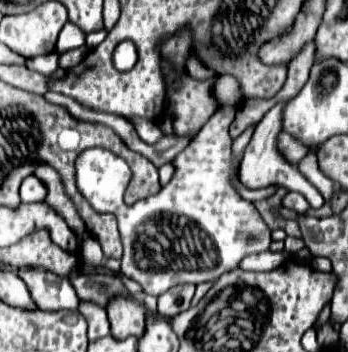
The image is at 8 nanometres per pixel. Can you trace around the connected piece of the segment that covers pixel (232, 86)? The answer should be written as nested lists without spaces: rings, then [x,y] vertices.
[[[219,76],[219,80],[215,82],[213,90],[211,90],[215,102],[221,106],[223,102],[237,102],[239,96],[239,84],[233,76]]]

